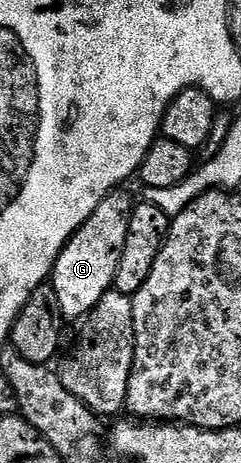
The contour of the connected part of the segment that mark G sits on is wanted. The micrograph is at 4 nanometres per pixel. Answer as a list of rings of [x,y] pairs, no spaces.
[[[122,187],[113,189],[102,200],[100,207],[96,207],[96,211],[92,211],[88,220],[74,232],[56,259],[48,281],[56,291],[56,303],[60,303],[63,322],[81,322],[89,317],[96,303],[100,303],[100,299],[104,299],[104,295],[114,289],[116,271],[124,255],[128,223],[136,204],[135,198],[130,198],[124,190]]]

